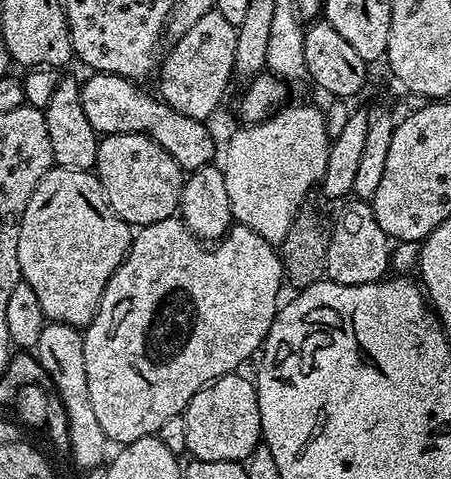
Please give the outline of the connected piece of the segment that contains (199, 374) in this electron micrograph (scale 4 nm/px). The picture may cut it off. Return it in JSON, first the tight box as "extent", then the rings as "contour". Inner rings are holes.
{"extent":[82,217,284,445],"contour":[[[178,217],[137,228],[136,234],[131,238],[126,260],[116,269],[116,273],[112,273],[102,294],[96,317],[91,321],[90,326],[85,328],[82,337],[84,370],[88,372],[88,397],[92,397],[92,410],[96,412],[96,421],[100,421],[100,429],[104,429],[107,440],[111,444],[125,445],[140,437],[157,436],[164,421],[168,421],[168,417],[176,417],[185,412],[188,401],[192,401],[192,397],[199,389],[206,387],[222,375],[237,372],[241,368],[238,366],[245,359],[250,359],[253,355],[255,358],[266,341],[266,334],[270,331],[272,321],[278,315],[280,306],[278,294],[281,293],[282,287],[284,288],[284,272],[281,254],[276,250],[275,244],[265,243],[252,229],[234,225],[221,239],[209,243],[190,232]]]}

